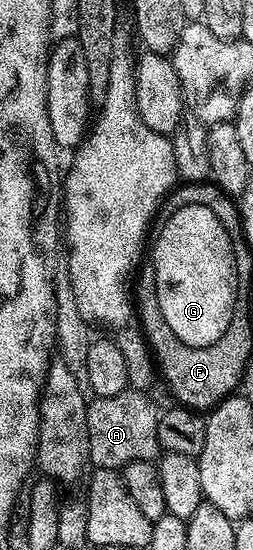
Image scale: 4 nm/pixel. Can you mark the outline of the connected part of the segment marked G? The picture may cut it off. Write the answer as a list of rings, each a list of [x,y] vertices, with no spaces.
[[[201,203],[186,205],[174,213],[174,217],[163,220],[159,224],[160,232],[156,235],[156,244],[152,247],[150,261],[154,265],[154,281],[158,293],[158,309],[162,309],[162,317],[166,317],[166,325],[170,325],[174,337],[188,347],[209,347],[226,333],[232,320],[232,312],[236,310],[236,262],[232,252],[232,242],[222,229],[222,221],[210,213]]]

